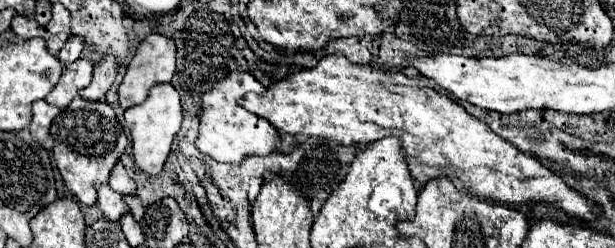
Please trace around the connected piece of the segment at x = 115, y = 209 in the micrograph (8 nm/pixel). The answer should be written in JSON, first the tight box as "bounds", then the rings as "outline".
{"bounds":[97,185,129,221],"outline":[[[97,185],[97,205],[103,211],[103,217],[109,221],[119,221],[125,213],[129,213],[123,197],[115,193],[109,185]]]}

